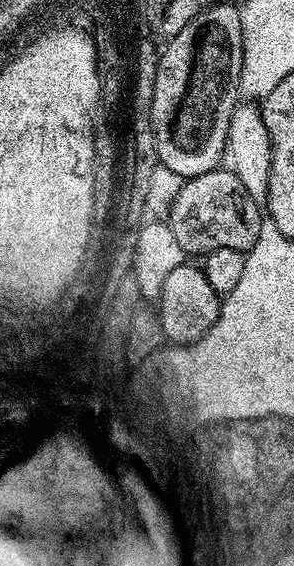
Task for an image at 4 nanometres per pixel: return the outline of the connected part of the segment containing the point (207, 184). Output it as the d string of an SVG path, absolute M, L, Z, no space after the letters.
M222 170L189 176L168 206L168 222L186 253L209 253L215 247L232 247L245 253L261 235L263 208L249 196L233 170Z

